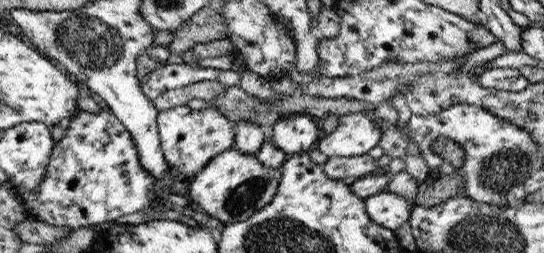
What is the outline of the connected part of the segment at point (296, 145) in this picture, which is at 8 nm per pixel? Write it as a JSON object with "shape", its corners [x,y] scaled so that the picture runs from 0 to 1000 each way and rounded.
{"shape":[[[563,451],[537,455],[491,506],[498,561],[531,613],[563,605],[592,534],[590,486]]]}

